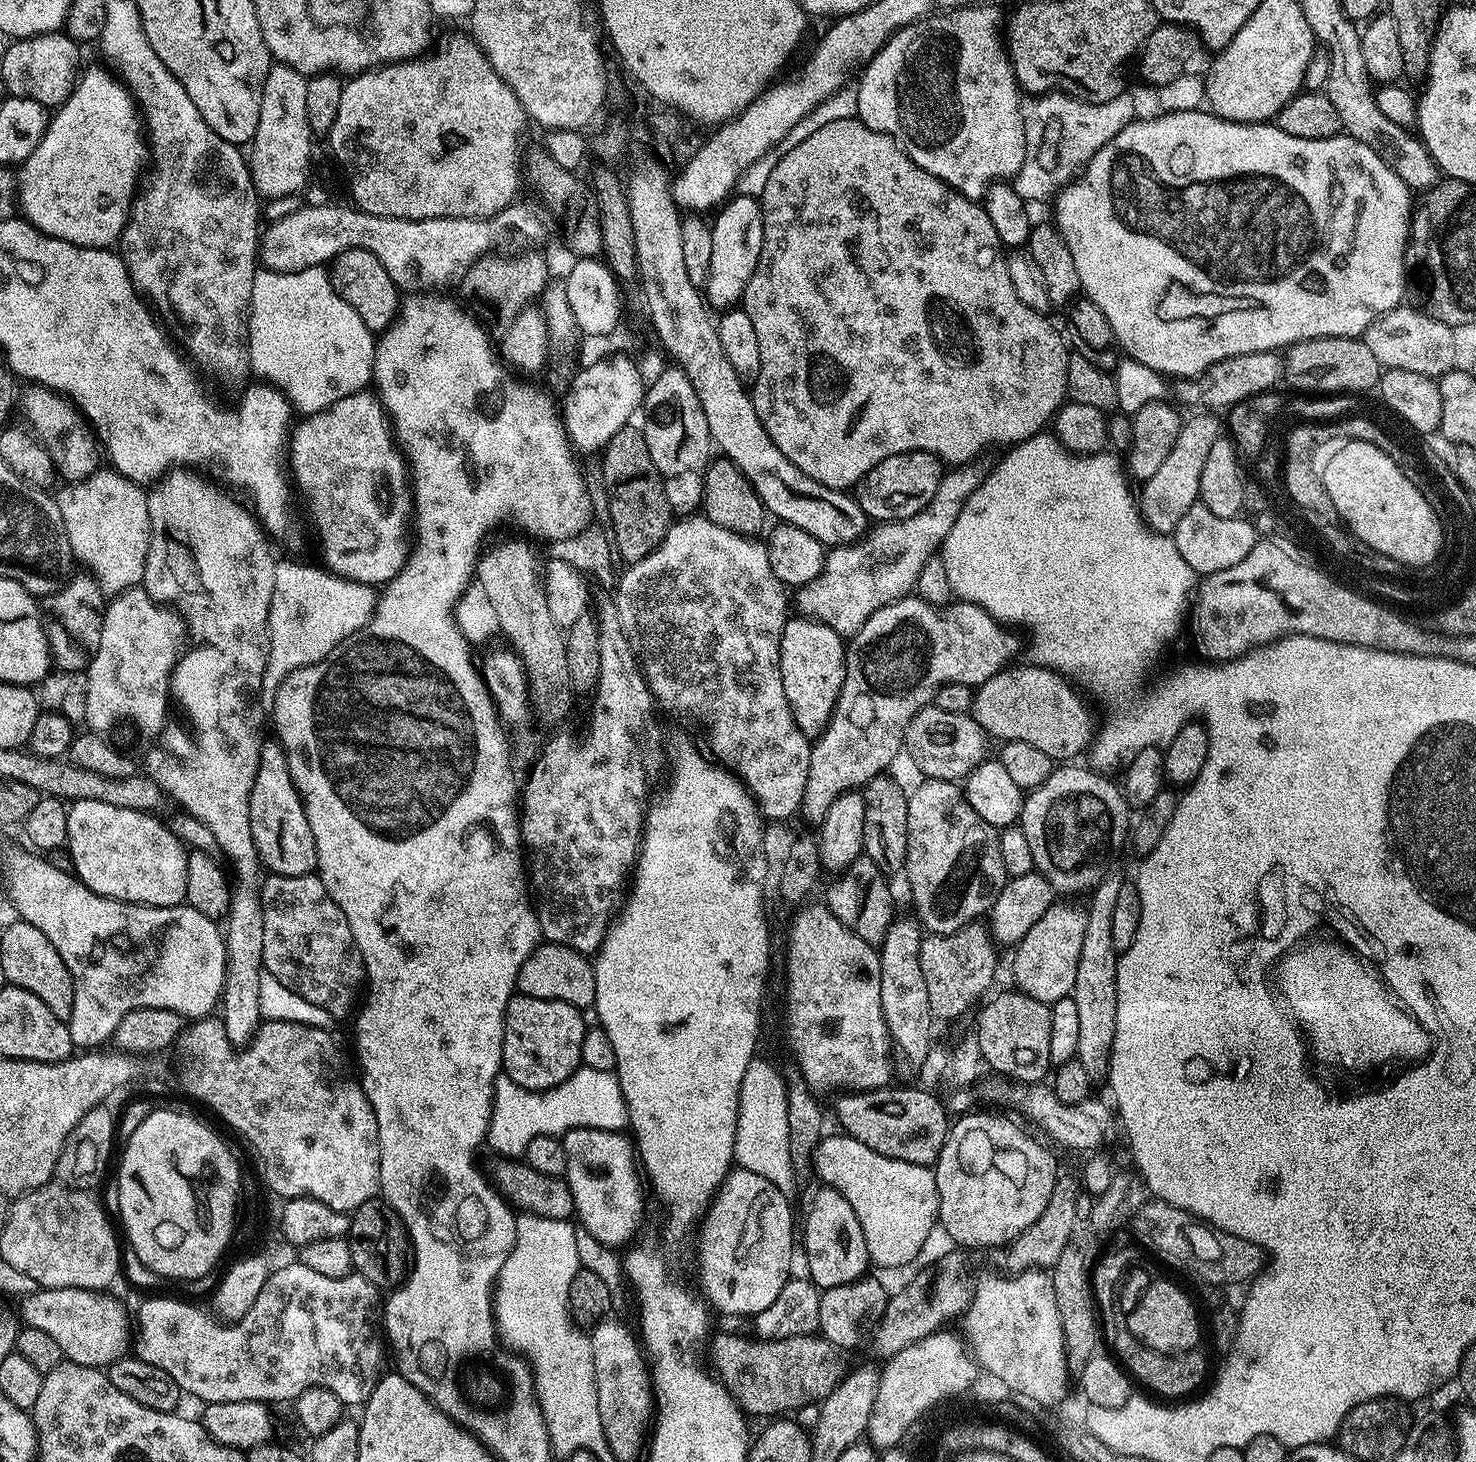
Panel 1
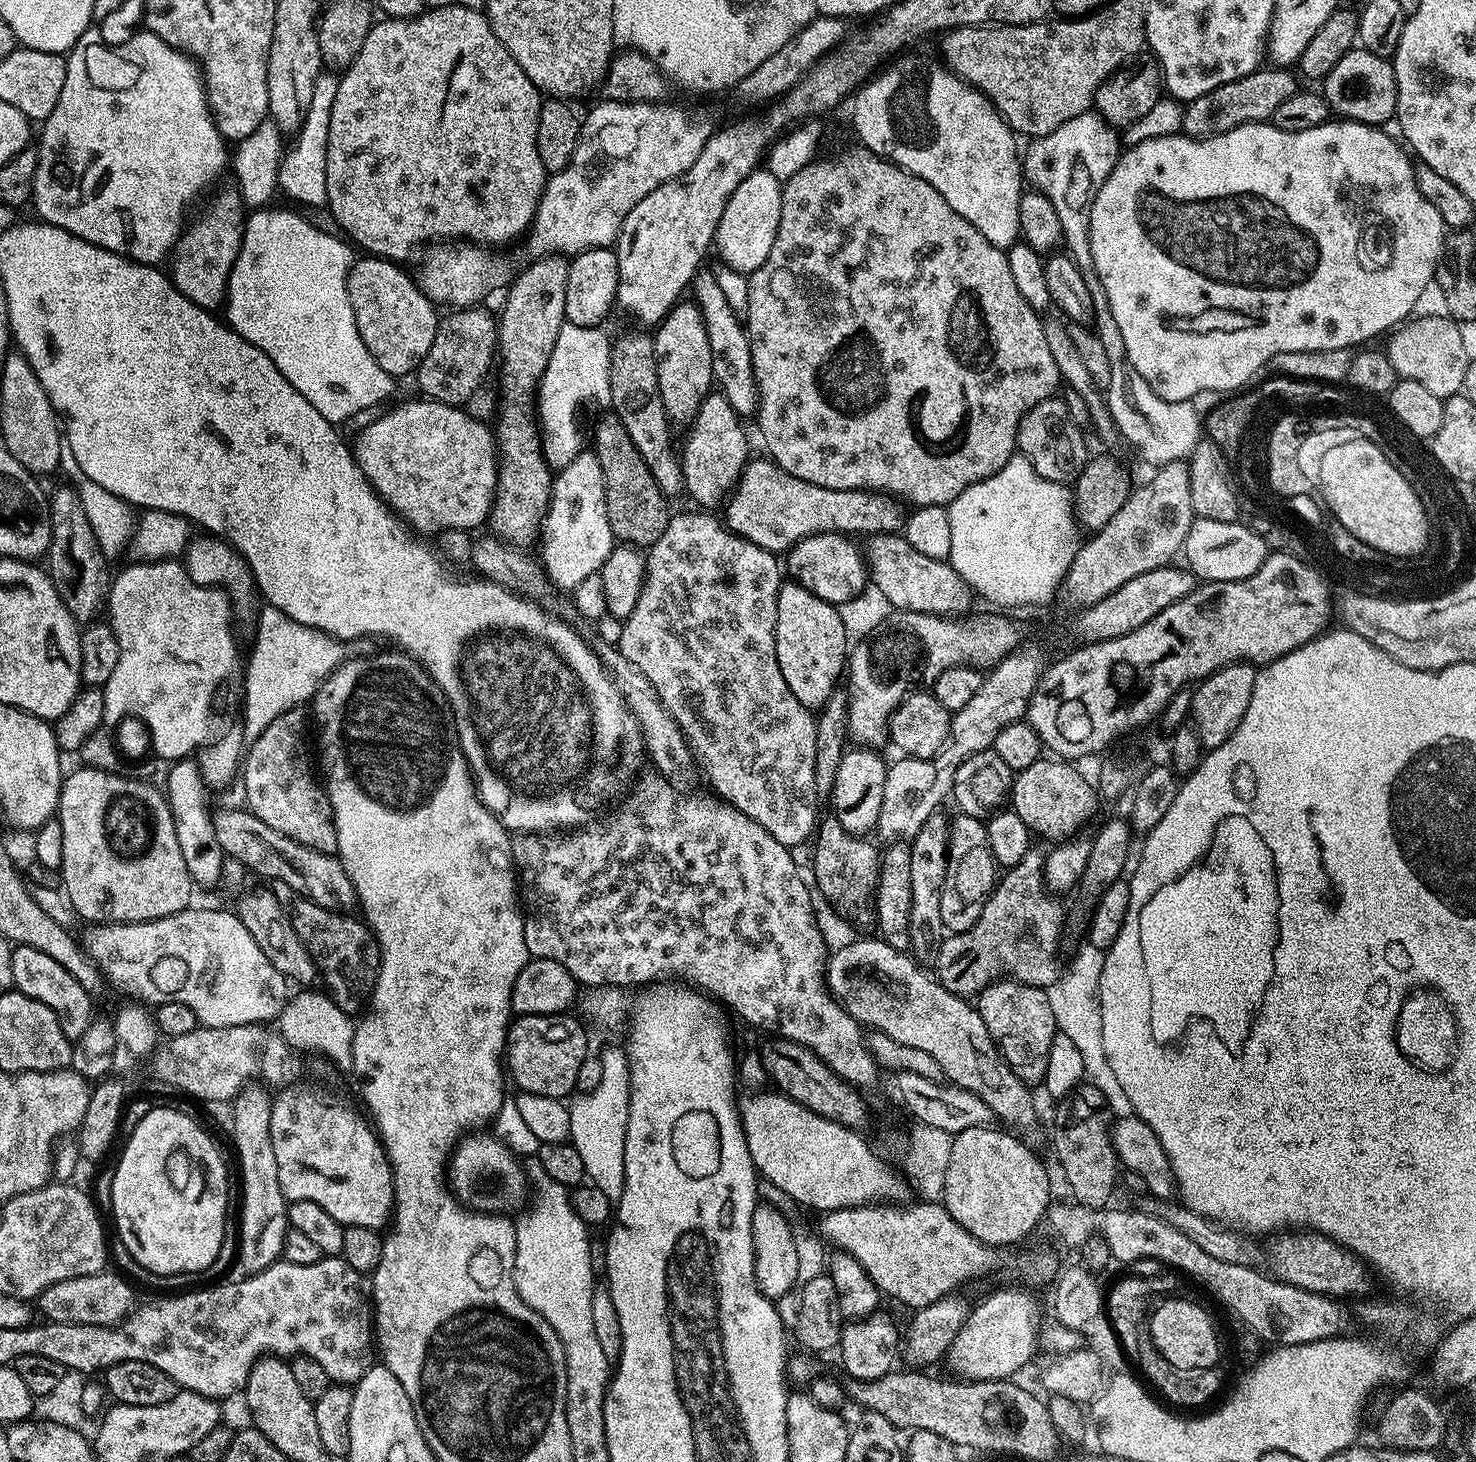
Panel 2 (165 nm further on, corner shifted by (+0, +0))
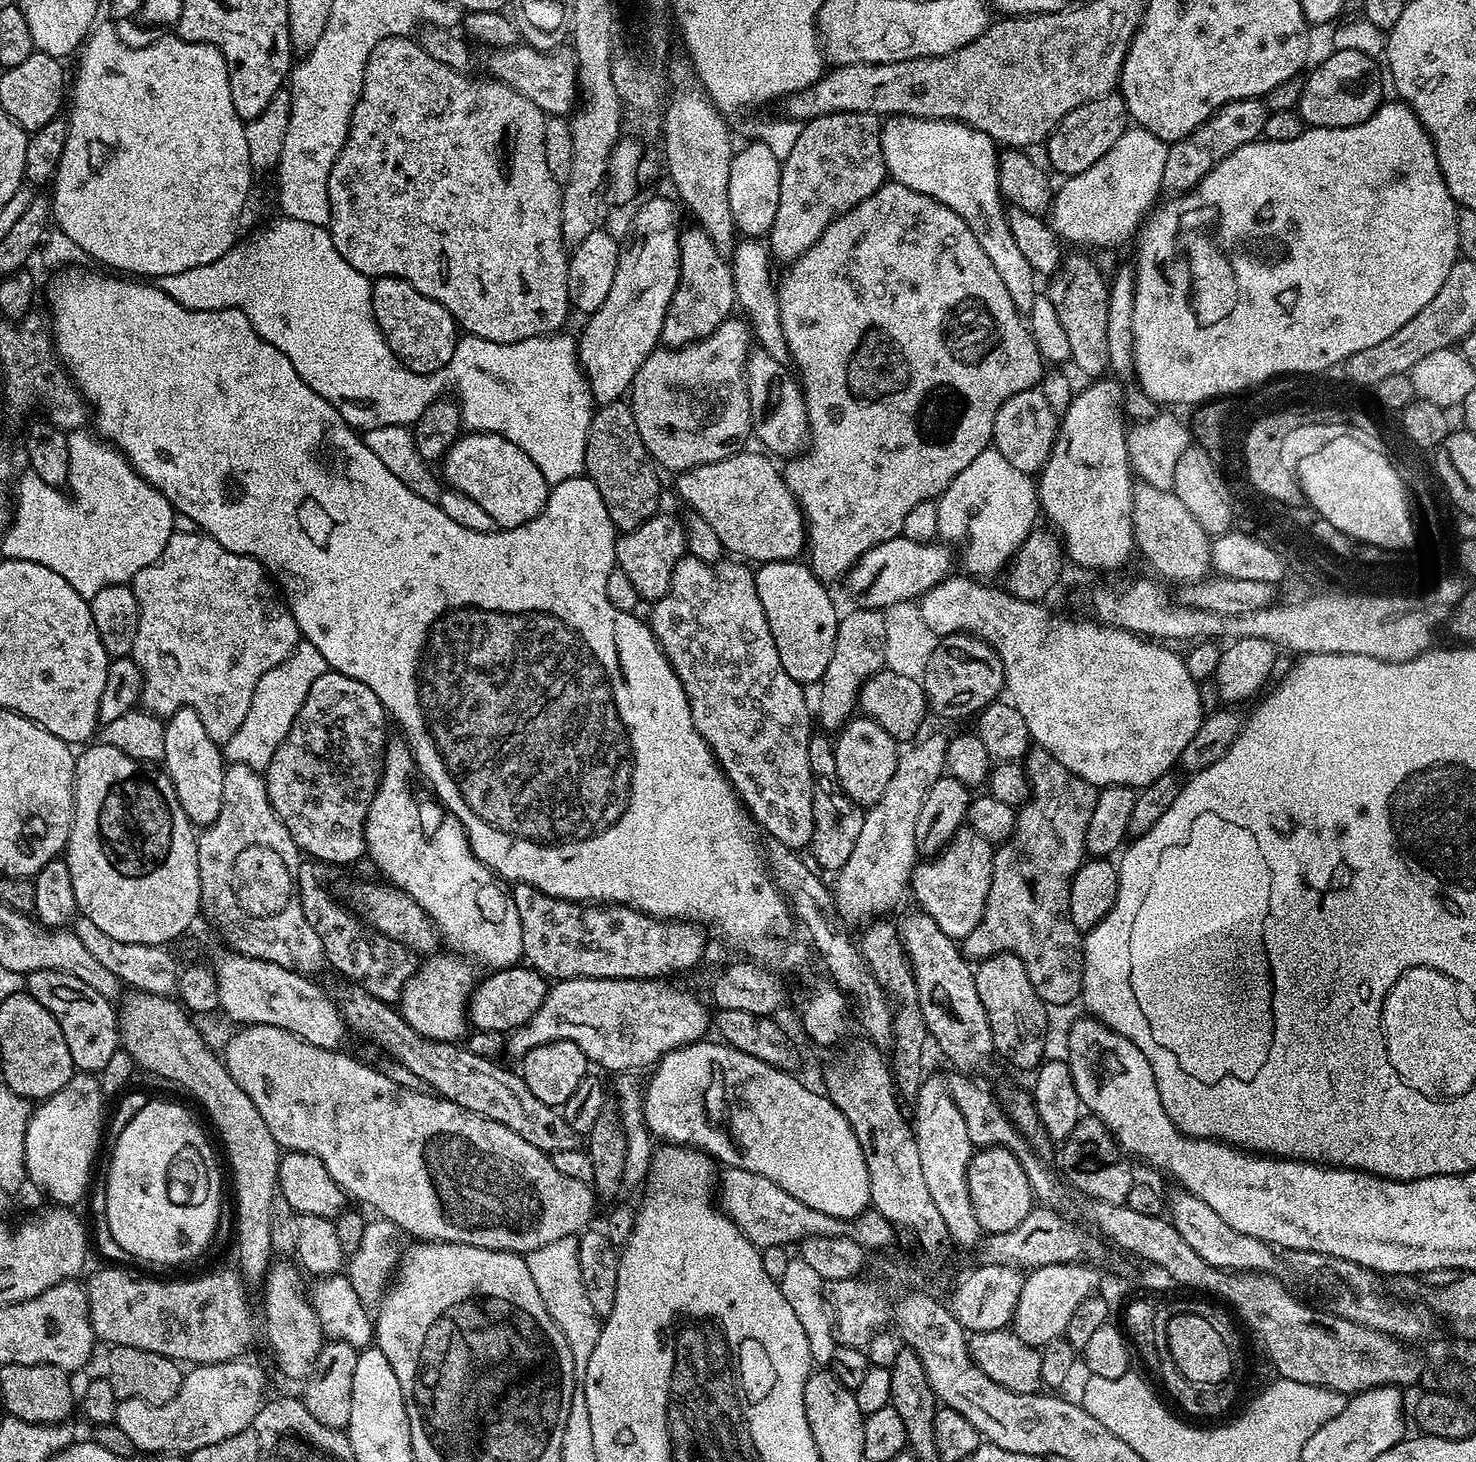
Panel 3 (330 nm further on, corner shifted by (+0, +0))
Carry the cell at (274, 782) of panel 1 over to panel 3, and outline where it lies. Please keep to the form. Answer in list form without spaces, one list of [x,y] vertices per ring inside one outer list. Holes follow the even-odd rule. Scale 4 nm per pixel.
[[[329,670],[322,674],[322,678],[316,679],[314,686],[310,686],[310,694],[306,694],[306,702],[302,702],[302,710],[298,710],[298,718],[294,718],[294,726],[290,726],[290,734],[286,734],[286,738],[282,738],[278,750],[274,750],[274,758],[270,758],[270,766],[263,773],[270,802],[278,814],[278,818],[284,823],[286,830],[290,830],[294,842],[300,847],[300,851],[305,857],[333,866],[332,864],[352,864],[360,855],[362,857],[365,855],[364,823],[368,817],[370,802],[376,796],[376,787],[380,784],[381,752],[390,736],[390,733],[385,729],[384,720],[386,721],[386,713],[382,702],[378,702],[378,694],[374,694],[374,690],[370,690],[370,686],[366,686],[346,674]]]

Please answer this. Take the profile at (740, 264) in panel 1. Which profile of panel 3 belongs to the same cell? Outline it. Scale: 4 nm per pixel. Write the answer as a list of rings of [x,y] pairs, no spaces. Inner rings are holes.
[[[759,142],[737,151],[730,166],[730,214],[734,214],[736,231],[744,238],[764,238],[774,226],[778,214],[778,186],[781,159]]]

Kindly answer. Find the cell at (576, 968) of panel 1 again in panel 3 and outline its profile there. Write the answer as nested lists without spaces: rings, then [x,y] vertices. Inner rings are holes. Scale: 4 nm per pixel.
[[[531,966],[502,968],[485,975],[477,983],[476,989],[472,991],[472,998],[468,1001],[471,1027],[481,1028],[484,1032],[515,1032],[523,1024],[530,1022],[534,1014],[538,1014],[542,1002],[548,997],[549,987],[549,981]]]

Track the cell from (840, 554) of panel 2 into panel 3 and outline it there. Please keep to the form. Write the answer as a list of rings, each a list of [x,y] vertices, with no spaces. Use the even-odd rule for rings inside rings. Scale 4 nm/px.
[[[901,534],[866,550],[860,561],[846,573],[846,581],[854,595],[864,596],[858,600],[859,607],[885,610],[894,603],[919,601],[925,592],[947,580],[954,572],[952,556],[954,560],[953,549],[947,543],[910,542]]]

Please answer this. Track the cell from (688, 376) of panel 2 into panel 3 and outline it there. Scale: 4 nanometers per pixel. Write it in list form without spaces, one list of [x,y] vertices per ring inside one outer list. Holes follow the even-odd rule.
[[[699,226],[691,227],[685,227],[678,236],[680,277],[678,286],[674,290],[674,298],[670,298],[670,306],[666,310],[666,318],[662,322],[660,335],[660,344],[666,348],[685,348],[695,340],[705,340],[710,334],[714,334],[714,330],[718,330],[718,326],[722,326],[724,320],[733,315],[732,308],[737,307],[731,263],[720,253],[718,246],[710,242],[710,238],[706,236],[703,229]]]

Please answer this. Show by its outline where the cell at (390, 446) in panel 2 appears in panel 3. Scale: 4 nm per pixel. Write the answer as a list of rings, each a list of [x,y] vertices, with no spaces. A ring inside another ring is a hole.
[[[469,431],[467,434],[461,435],[444,453],[443,464],[442,476],[447,487],[478,502],[483,510],[490,514],[497,529],[517,528],[530,522],[544,509],[548,501],[550,485],[543,477],[542,470],[530,460],[530,455],[496,433]]]

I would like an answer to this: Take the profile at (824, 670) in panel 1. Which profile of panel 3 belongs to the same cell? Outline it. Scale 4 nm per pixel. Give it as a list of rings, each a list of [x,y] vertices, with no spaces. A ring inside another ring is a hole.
[[[799,559],[761,564],[754,575],[758,602],[762,602],[766,622],[770,622],[770,634],[774,634],[782,667],[800,685],[815,685],[826,674],[826,666],[830,666],[838,623],[838,611],[832,605],[831,594],[824,589],[827,588],[825,581],[819,580],[811,567]]]

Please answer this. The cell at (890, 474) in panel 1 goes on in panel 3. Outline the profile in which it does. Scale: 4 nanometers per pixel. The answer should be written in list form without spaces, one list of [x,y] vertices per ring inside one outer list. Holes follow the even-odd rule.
[[[741,450],[730,458],[679,473],[675,477],[676,492],[691,511],[710,522],[710,530],[718,534],[725,553],[733,552],[733,557],[748,562],[756,560],[757,565],[797,559],[806,548],[804,511],[786,486],[781,469],[775,468],[763,451],[748,451]]]

